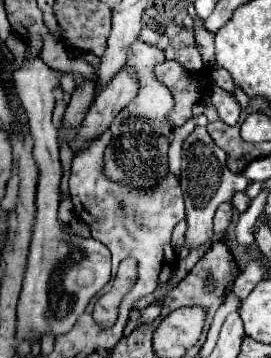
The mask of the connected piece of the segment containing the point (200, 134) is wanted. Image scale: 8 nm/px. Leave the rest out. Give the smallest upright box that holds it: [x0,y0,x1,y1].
[180,126,248,250]

